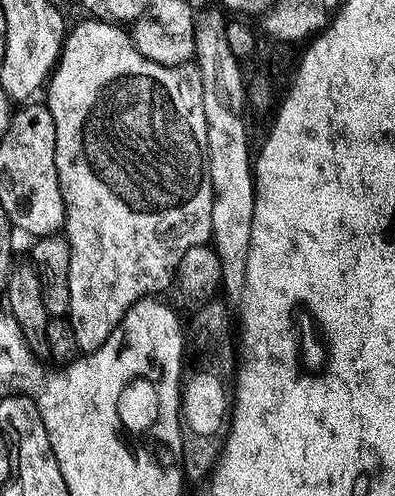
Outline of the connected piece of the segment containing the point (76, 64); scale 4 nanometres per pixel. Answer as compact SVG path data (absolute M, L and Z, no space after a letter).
M114 21L79 22L70 27L64 37L63 48L58 63L45 86L45 105L53 116L55 125L55 159L57 160L57 176L65 208L65 237L71 245L69 260L69 311L71 327L77 336L77 344L83 354L92 354L121 324L125 312L134 302L142 298L159 296L162 290L167 290L176 281L181 256L189 252L189 248L205 246L211 242L213 228L213 188L207 167L207 125L205 124L205 109L202 104L202 80L198 76L191 78L177 66L163 66L160 62L141 56L141 52L131 41L131 35L122 25Z

